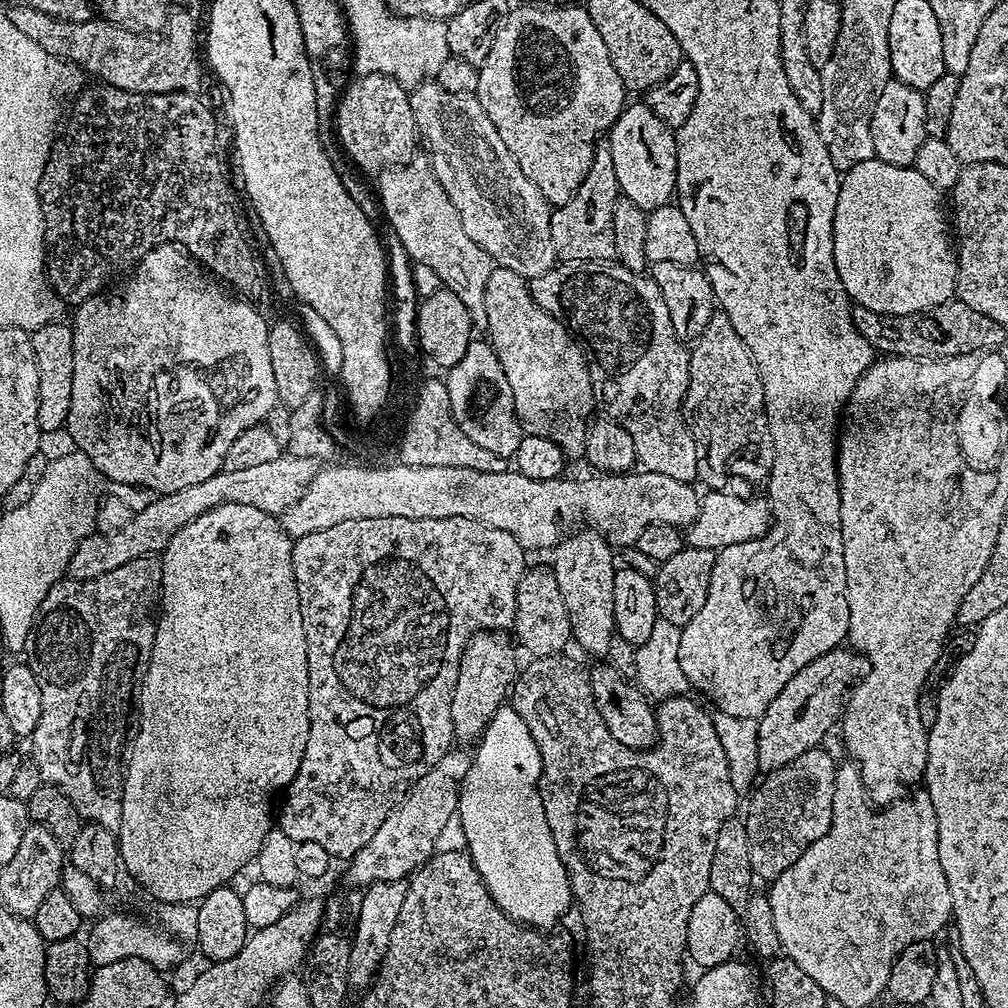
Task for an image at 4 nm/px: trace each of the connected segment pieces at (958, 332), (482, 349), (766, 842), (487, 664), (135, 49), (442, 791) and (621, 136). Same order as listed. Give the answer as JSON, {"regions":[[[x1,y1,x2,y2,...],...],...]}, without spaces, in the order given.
{"regions":[[[959,298,947,300,942,306,934,306,929,312,915,312,909,316,891,316,866,310,866,306,855,305,852,321,858,334,870,342,877,353,893,356,910,356,925,358,943,358,966,355,971,352,984,352,997,349,1005,343,1006,329,994,318,970,310]],[[474,338,462,354,462,362,447,369,446,383,450,394,450,410,466,438,505,458,515,457,522,435,520,420,514,410,514,394,506,382,506,370,498,362,491,343,484,338]],[[821,746,806,750,794,758,794,762,767,773,751,793,752,805,748,808,749,816,746,816,744,825,750,838,753,877,760,879,761,876,765,882,778,879,782,870,798,862,808,845,830,830,838,760,826,749]],[[478,632,468,640,460,656,458,678,450,698,452,735,457,741,471,745,484,734,488,719,509,699,510,689,518,675,517,649,508,645,507,635]],[[20,2,16,4,13,8,9,7,7,9,8,17,10,22,14,26,18,26,18,30,22,30,22,34,26,38,30,38,30,42,34,42,38,46,42,46,42,50,46,50,46,54,54,54,60,60,67,60,69,64,75,66,81,73,96,76,97,81,109,84,115,88,121,88,122,90,130,90,131,92,190,92,195,93,197,91,196,87,200,84,200,64,202,68,202,60,196,57,196,24,192,21,192,16,188,12,176,12,173,11,169,15,166,21,166,33,168,32,168,40,156,40,160,38,153,38,148,34,141,34,139,32,131,32,130,30,122,30,117,26,117,24,111,24,109,20,103,18,93,18,87,20,86,22,70,22,69,20,55,20,50,18,50,14,42,14,42,10,34,10,31,8,27,2]],[[449,750,440,761,428,767,426,774,412,783,400,803,384,819,382,826,378,826,374,838,370,838,370,842,366,842,366,846,362,846,362,850,351,857,348,876,353,885,381,884,387,880,403,881,411,877,436,852,438,833,447,819,457,815,460,785,464,783,472,765,471,755,463,756,456,751]],[[629,103,620,117,612,124,607,133,606,142,610,146,610,155,614,158,614,174,618,174,618,186,623,199,634,202,644,212,653,212,673,199,676,191,676,133,658,118,647,103]]]}

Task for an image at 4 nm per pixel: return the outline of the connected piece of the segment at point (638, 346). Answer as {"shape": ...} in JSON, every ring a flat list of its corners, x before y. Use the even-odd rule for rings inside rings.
{"shape":[[599,260,557,263,546,274,531,280,530,287,534,302,552,316,563,318,578,337,588,357,592,395,599,403,600,400,604,403,608,411,605,413,617,420,622,430,630,433,630,438,634,438,639,467,646,472,678,478,678,482,695,481,698,470,696,440,686,423,682,407,688,389,690,352,676,336,674,322,670,322,670,310,666,310,666,302,662,302,662,290,658,290,656,283,647,275,631,272,619,262]]}

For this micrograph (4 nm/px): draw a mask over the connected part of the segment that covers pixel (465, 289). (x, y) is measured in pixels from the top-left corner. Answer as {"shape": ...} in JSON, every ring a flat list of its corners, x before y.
{"shape":[[420,154,413,155,411,160,379,173,378,180,380,180,378,203,382,209,383,219,385,221,388,219,389,226,396,231,396,236,400,239,405,254,416,264,430,266,430,270,438,274,441,285,449,288,454,294,458,294,462,306,466,306,470,314,473,329,487,329,484,291,486,282,490,280,494,261,490,258,490,254,486,254,486,250,482,250,482,246,478,246,478,242,470,238,470,234,466,234,466,230,462,230,462,218,458,218,458,210,454,210,454,202,450,202,446,190,442,190,427,159]]}

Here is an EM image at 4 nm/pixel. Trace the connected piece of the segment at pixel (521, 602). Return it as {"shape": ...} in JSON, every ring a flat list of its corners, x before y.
{"shape":[[525,567,518,582,516,595,516,623,514,633,520,639,519,647,529,653,529,657,558,656,572,640,570,618,566,614,566,602,562,602,562,590,558,590,558,578,554,578,551,567]]}

